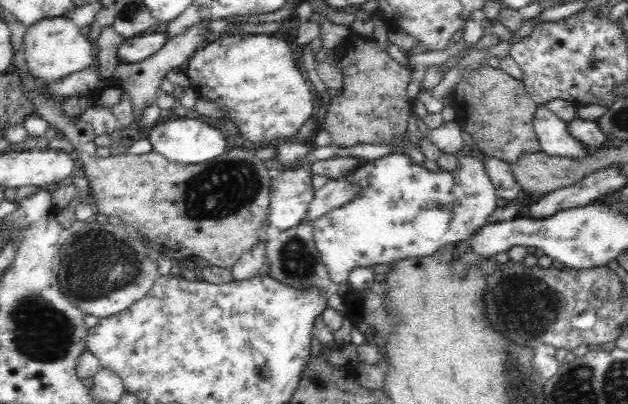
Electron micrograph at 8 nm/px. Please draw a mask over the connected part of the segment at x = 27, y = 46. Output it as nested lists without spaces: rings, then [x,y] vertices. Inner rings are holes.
[[[66,16],[42,18],[27,26],[22,50],[30,75],[36,79],[56,81],[92,64],[91,44],[80,31],[81,28]]]

